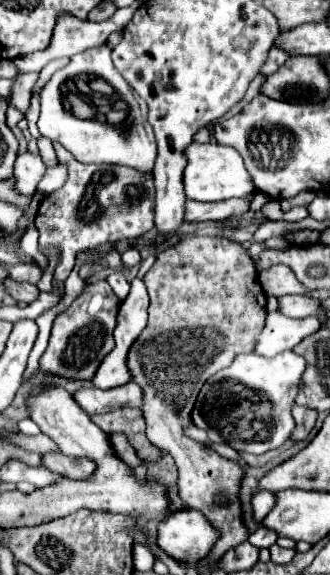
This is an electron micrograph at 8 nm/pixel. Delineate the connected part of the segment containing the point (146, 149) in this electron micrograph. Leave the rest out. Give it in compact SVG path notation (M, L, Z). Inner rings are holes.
M106 44L86 50L82 53L75 54L71 57L69 64L61 70L57 70L51 80L43 86L41 90L41 116L39 116L39 132L43 136L47 136L53 142L63 144L79 162L83 164L125 164L137 170L145 170L151 172L153 170L153 162L157 156L157 144L155 144L155 136L153 136L153 128L147 122L147 104L135 94L135 90L131 90L131 86L127 84L127 80L115 70L111 59L112 49ZM65 102L73 104L85 104L87 106L87 114L79 114L75 116L71 110L65 108ZM111 110L121 112L123 120L119 122L111 122L107 120L107 114Z

